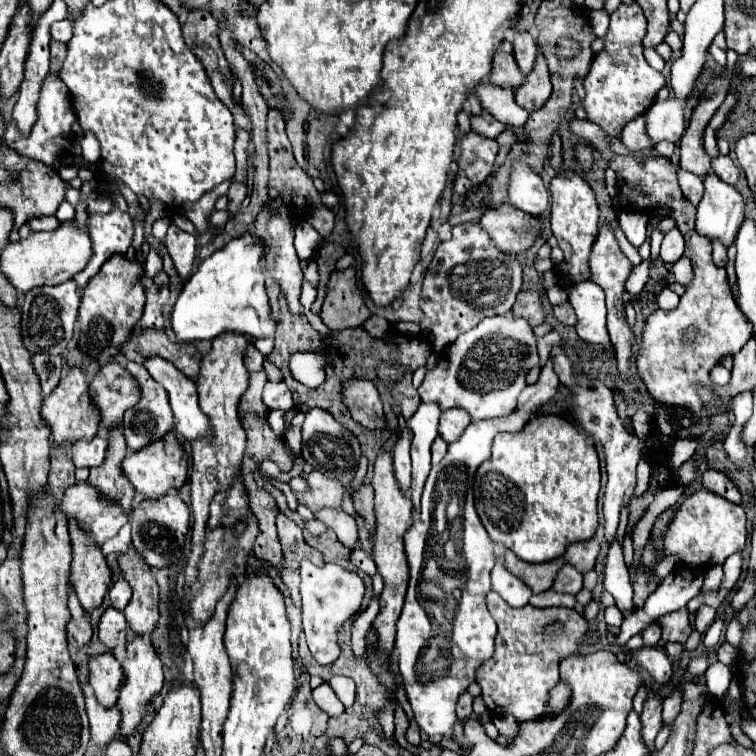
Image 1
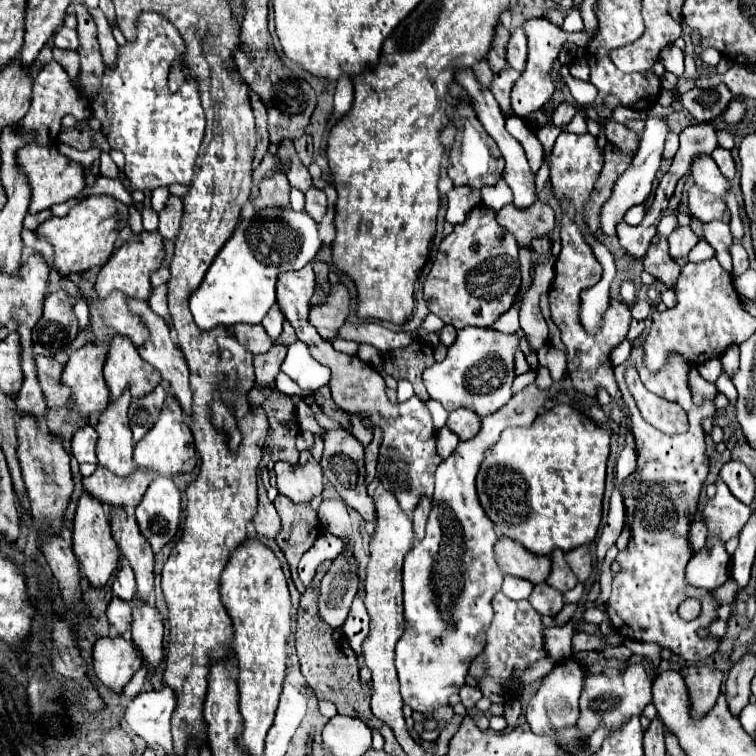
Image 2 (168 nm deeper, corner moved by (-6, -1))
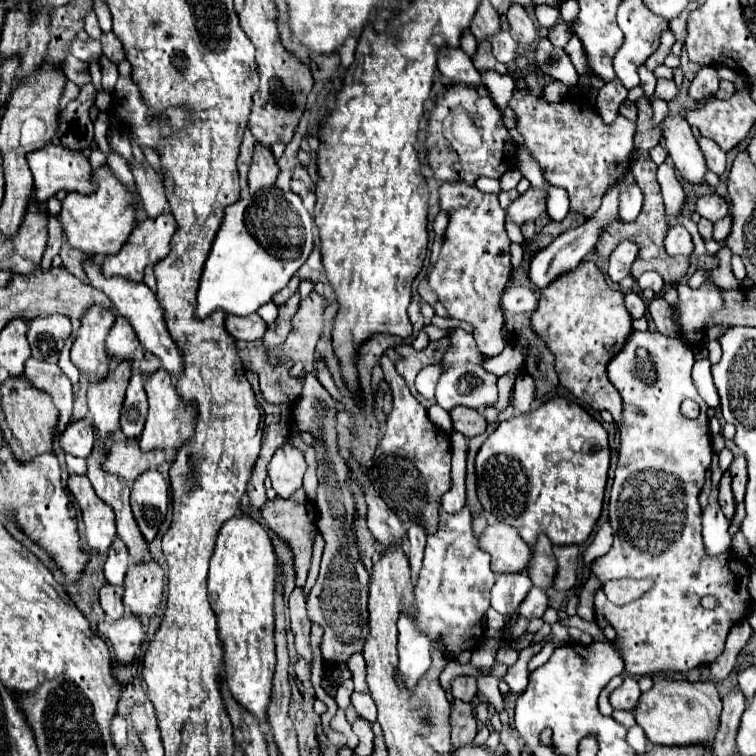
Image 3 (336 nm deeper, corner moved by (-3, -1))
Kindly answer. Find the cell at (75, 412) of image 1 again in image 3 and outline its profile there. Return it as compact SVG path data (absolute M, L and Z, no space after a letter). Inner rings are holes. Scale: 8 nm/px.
M89 307L85 319L81 319L81 329L71 347L73 365L93 381L103 381L109 373L109 359L105 351L105 339L115 321L115 315L101 311L101 307Z

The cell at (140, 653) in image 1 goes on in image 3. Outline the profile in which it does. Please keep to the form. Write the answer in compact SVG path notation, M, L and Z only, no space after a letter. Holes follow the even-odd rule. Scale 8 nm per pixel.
M145 561L141 567L129 567L129 575L125 577L125 593L123 605L135 615L139 621L151 621L161 611L163 597L163 569Z

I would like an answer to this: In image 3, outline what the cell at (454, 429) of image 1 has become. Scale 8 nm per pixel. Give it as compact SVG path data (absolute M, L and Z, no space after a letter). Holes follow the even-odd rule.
M453 407L449 413L451 413L451 419L453 419L453 431L459 431L469 439L487 429L487 423L485 423L483 415L475 409Z

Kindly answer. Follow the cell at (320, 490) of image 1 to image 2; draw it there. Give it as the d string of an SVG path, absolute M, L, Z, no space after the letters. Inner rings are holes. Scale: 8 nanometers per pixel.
M278 461L274 465L274 473L278 491L294 503L306 503L324 489L322 469L316 461L308 461L304 465L290 465L286 461Z

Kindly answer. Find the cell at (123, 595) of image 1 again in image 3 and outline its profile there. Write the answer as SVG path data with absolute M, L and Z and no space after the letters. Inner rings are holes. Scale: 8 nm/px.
M117 539L113 543L113 547L109 547L107 555L109 557L105 563L105 579L111 585L123 585L125 573L129 567L129 553L125 551L125 543L121 543L121 539Z

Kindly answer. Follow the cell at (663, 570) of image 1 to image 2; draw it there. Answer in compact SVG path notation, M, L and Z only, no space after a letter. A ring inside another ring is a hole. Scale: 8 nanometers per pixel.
M696 521L694 525L692 525L692 529L690 529L690 535L692 535L692 539L690 539L690 543L692 543L692 549L694 549L694 553L698 551L698 549L702 549L702 545L704 545L704 541L706 541L706 537L708 537L708 529L706 529L706 521Z

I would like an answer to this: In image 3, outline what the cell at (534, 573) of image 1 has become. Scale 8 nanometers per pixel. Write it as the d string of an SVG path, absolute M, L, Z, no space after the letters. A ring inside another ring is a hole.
M505 523L487 525L479 537L479 547L491 555L495 573L525 573L533 557L531 547Z

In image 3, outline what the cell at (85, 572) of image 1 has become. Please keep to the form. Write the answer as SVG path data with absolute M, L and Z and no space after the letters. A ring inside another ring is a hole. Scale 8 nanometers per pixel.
M71 475L67 481L67 489L81 509L87 547L93 553L107 553L111 543L117 539L113 509L101 499L97 499L85 475Z

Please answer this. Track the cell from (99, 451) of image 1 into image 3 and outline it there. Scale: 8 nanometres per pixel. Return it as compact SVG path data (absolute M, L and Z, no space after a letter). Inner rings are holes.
M85 419L69 423L67 429L59 435L59 443L61 443L63 451L73 457L83 457L83 459L91 455L93 441L95 441L93 427Z

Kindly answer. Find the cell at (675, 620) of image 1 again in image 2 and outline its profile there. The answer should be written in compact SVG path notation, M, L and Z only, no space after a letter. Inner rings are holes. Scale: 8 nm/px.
M638 345L638 347L632 347L630 357L624 363L636 363L640 379L648 391L660 395L666 401L678 403L687 413L690 429L682 435L664 435L662 431L656 431L656 427L646 423L626 387L622 365L614 367L616 383L622 391L626 409L630 413L632 433L642 435L644 449L646 449L646 443L652 441L652 459L644 467L638 467L638 471L634 471L620 489L632 537L630 537L628 547L620 551L616 557L620 571L614 575L612 593L610 593L610 599L606 601L606 613L610 617L612 629L618 635L626 639L644 641L644 643L658 643L662 649L670 649L674 655L682 657L684 661L696 663L696 661L710 657L720 647L720 637L714 637L710 633L706 637L698 635L698 629L708 631L710 623L718 619L720 603L714 599L712 591L700 591L696 587L688 587L684 579L686 563L692 557L688 533L690 533L690 523L694 515L690 513L690 505L684 499L682 483L676 481L676 475L680 471L682 473L706 471L708 475L710 461L706 455L704 429L702 429L701 422L704 417L712 417L716 413L716 407L710 399L704 399L700 407L692 403L692 389L688 385L690 367L688 363L684 363L684 359L680 359L680 355L670 355L668 365L664 365L664 371L648 371L648 367L644 367L644 349ZM688 597L696 597L702 603L700 617L692 621L684 621L678 615L678 605Z

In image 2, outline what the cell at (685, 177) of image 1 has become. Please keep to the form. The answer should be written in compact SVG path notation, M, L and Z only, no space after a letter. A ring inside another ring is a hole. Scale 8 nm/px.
M692 185L690 195L688 195L688 201L690 201L690 213L692 213L696 219L704 221L704 223L706 223L706 221L714 221L714 219L722 221L724 215L726 215L726 211L728 211L724 199L718 201L714 195L704 193L704 191L698 189L696 185Z

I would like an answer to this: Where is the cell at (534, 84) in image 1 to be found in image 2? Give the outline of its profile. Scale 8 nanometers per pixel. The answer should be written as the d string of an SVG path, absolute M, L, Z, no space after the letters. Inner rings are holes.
M540 17L540 19L528 19L524 23L524 31L528 37L528 61L526 61L526 69L522 73L522 77L518 77L518 81L512 87L512 111L518 117L526 117L532 111L542 109L552 93L554 93L554 79L552 79L552 69L554 69L554 61L562 49L562 43L572 41L580 47L586 47L590 41L588 33L566 33L560 27L556 27L554 23L550 23L548 19Z

